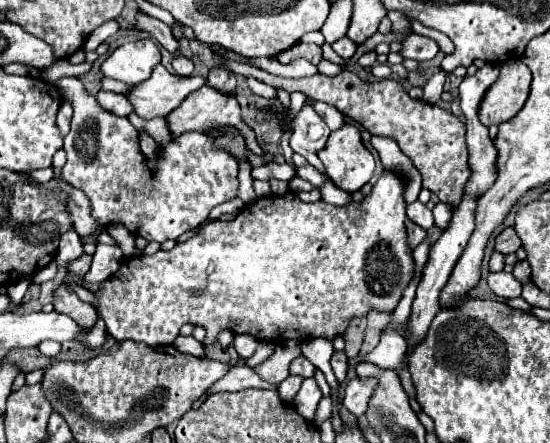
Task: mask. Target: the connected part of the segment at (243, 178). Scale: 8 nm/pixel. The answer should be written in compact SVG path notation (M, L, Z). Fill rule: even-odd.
M240 163L240 173L238 173L238 179L240 179L240 191L238 191L238 197L248 205L248 203L254 203L258 197L256 197L256 191L252 187L252 175L250 175L250 167L246 163Z

